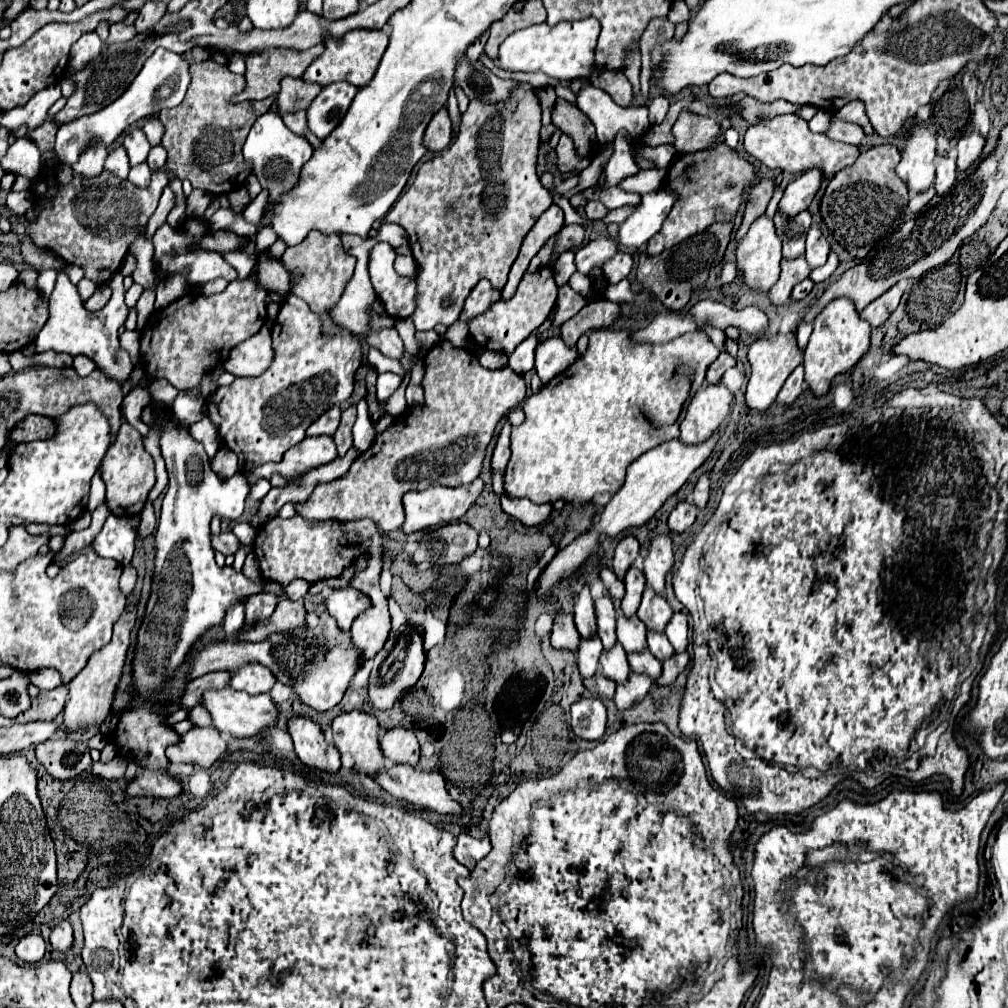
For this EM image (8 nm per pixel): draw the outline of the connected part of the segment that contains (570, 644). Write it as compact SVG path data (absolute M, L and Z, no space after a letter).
M556 612L554 616L554 624L552 624L552 630L550 630L550 644L554 648L568 648L568 650L574 650L580 642L580 634L576 632L576 626L574 626L574 620L572 620L572 614L570 612Z

